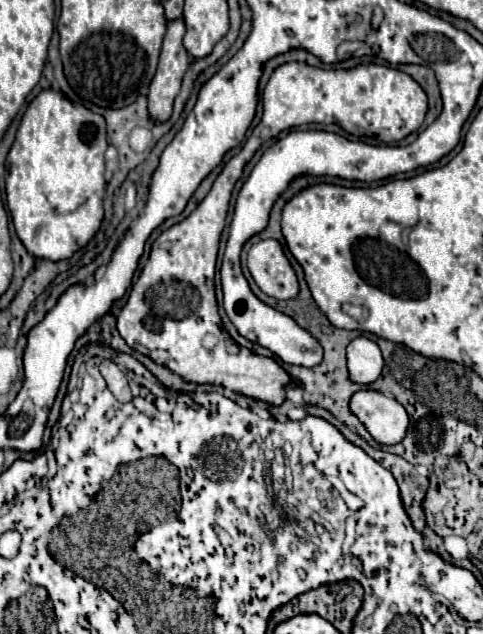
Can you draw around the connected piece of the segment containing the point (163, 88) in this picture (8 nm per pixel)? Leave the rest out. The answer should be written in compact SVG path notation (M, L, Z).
M183 20L169 22L167 34L161 48L159 66L155 78L149 86L149 116L155 122L167 122L173 112L173 100L179 94L183 74L189 66L189 54L183 48L181 40L185 36Z

